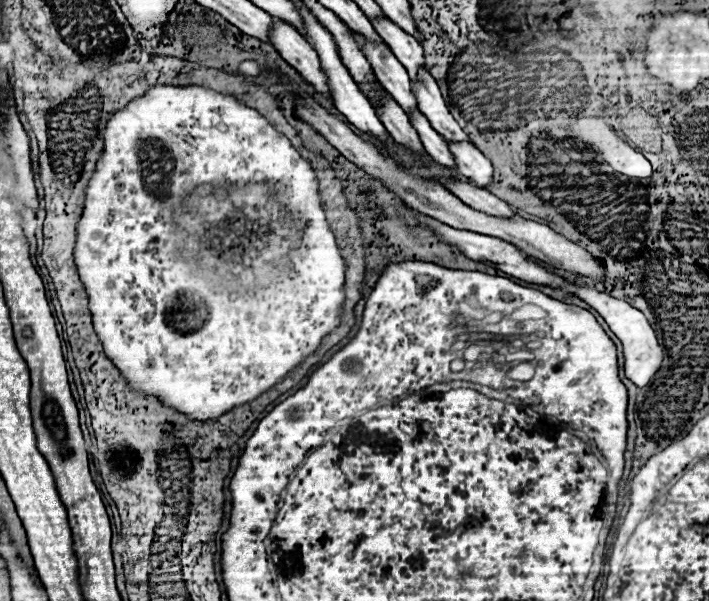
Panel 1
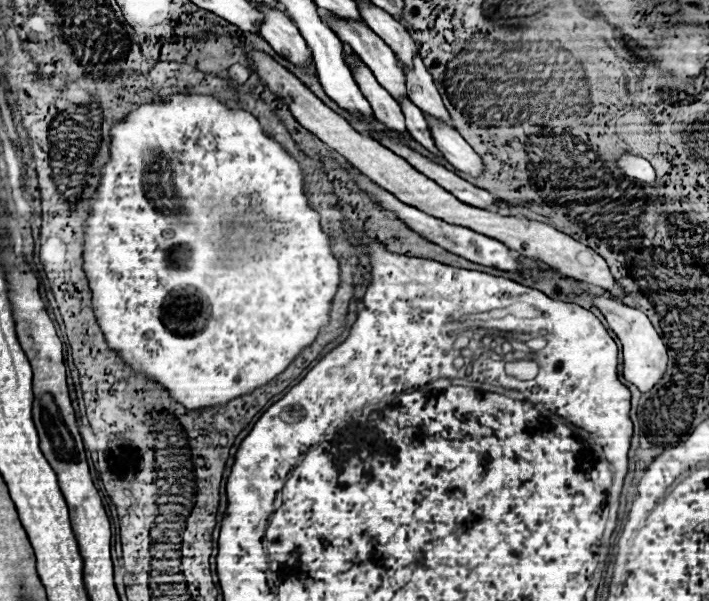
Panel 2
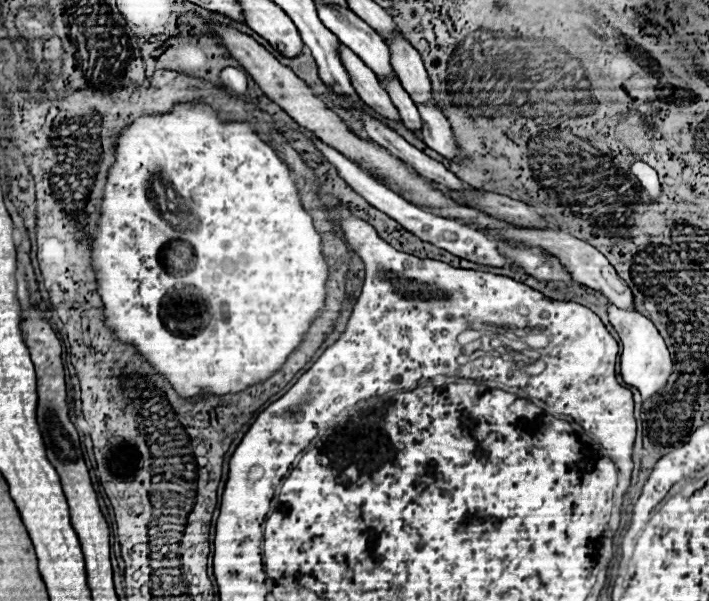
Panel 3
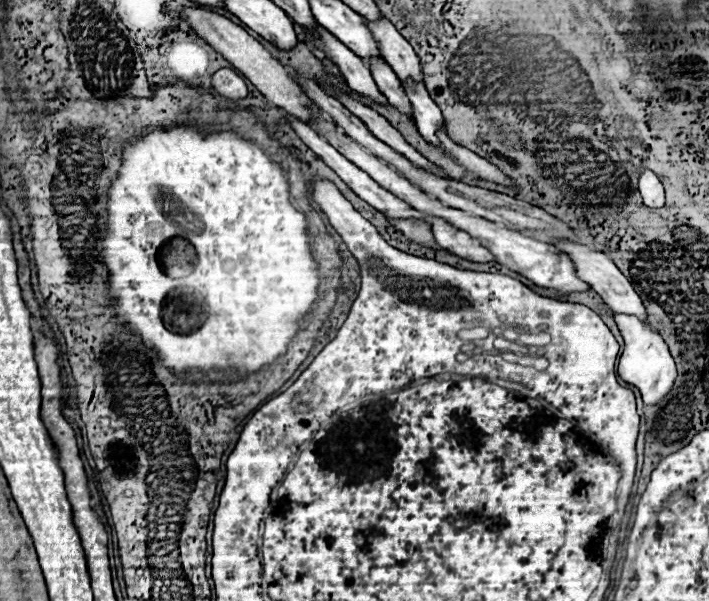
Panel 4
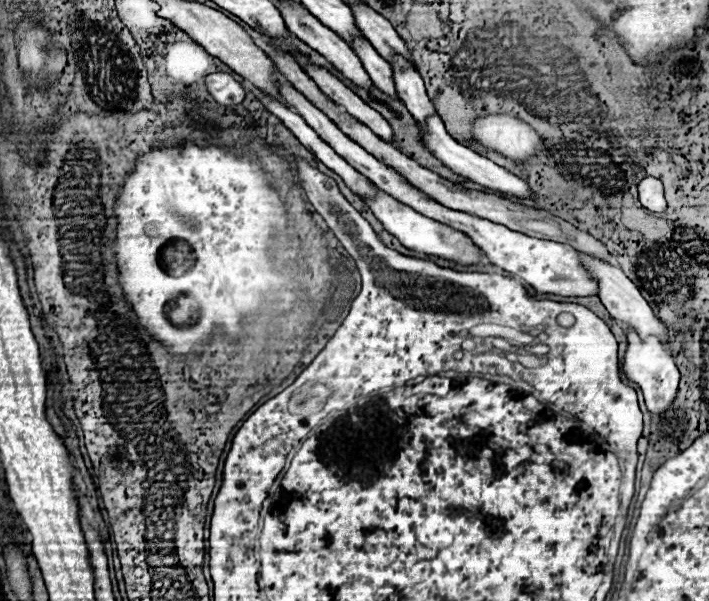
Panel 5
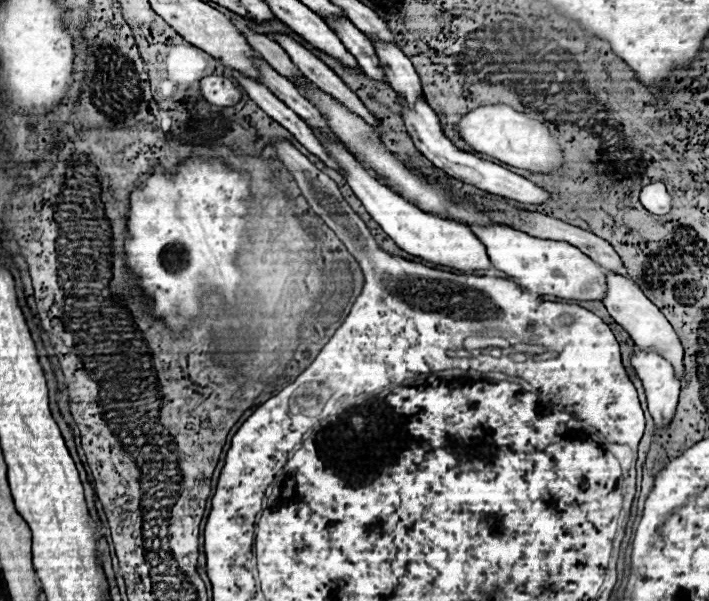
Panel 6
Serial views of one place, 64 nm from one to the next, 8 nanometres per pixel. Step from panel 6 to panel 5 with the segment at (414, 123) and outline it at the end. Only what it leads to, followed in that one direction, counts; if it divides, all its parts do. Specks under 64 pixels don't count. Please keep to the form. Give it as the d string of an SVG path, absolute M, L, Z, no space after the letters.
M432 114L432 116L426 118L426 130L422 130L422 124L418 124L418 128L420 128L420 134L422 134L424 146L426 146L446 168L450 168L454 174L460 174L460 176L464 176L466 180L476 182L476 184L480 184L480 186L486 186L486 188L490 188L490 190L494 190L494 192L510 194L510 196L516 196L516 198L532 198L532 196L534 196L534 192L530 190L530 186L528 186L522 178L518 178L516 174L508 172L506 168L494 164L492 160L488 160L488 158L484 158L484 156L472 152L470 148L458 144L458 142L446 132L444 122L440 120L438 114Z

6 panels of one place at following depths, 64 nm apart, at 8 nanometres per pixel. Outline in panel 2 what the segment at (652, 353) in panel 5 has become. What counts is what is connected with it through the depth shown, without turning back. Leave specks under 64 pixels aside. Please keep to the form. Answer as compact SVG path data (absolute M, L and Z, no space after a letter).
M596 298L594 306L600 308L600 312L606 316L610 328L616 332L616 336L622 340L624 346L624 366L622 366L622 374L624 378L638 386L640 392L650 392L664 376L666 366L668 366L668 348L664 346L662 338L658 336L658 332L654 330L654 326L650 324L648 316L636 308L630 308L626 304L620 304L612 298Z

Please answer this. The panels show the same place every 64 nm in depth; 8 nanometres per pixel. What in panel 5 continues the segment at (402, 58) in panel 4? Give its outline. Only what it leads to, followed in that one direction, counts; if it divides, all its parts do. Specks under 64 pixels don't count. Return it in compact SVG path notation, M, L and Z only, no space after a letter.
M348 4L354 14L354 24L364 32L364 38L378 50L380 56L390 58L390 54L402 54L404 58L410 58L410 52L404 44L404 40L396 34L392 24L382 18L378 12L370 10L366 4Z

